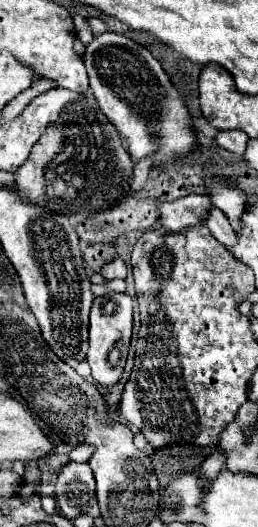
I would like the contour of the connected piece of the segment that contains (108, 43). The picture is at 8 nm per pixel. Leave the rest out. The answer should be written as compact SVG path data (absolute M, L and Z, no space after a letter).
M102 33L86 45L82 59L84 59L86 71L90 77L90 93L96 97L102 113L112 121L112 125L116 125L118 133L122 135L122 139L128 145L130 157L142 159L142 157L152 155L156 165L158 165L158 163L168 161L168 159L186 157L194 151L196 135L190 129L192 117L184 105L184 99L180 97L180 93L172 85L170 77L164 73L162 65L152 57L152 53L148 49L144 49L142 45L134 43L132 39L128 39L124 35Z

